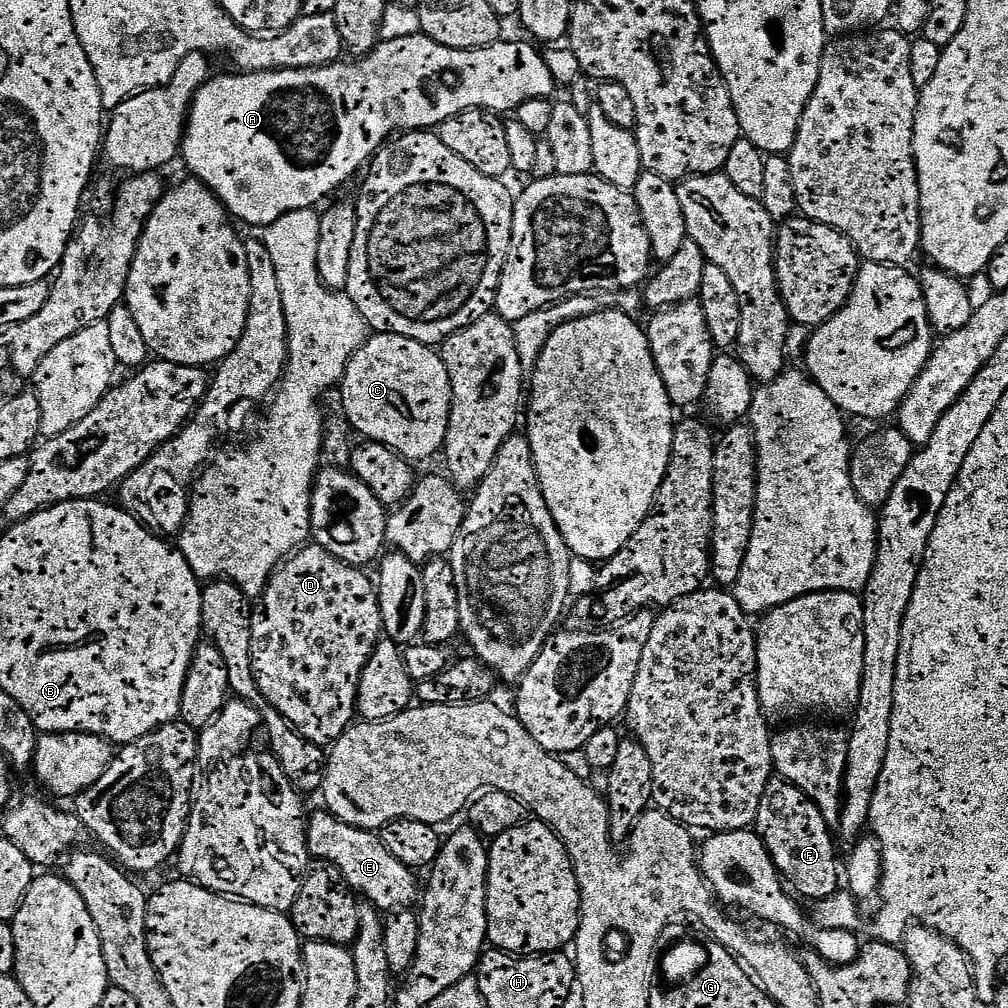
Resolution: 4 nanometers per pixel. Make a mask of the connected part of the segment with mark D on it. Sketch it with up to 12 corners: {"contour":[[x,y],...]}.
{"contour":[[292,553],[252,610],[268,708],[331,746],[382,639],[363,567]]}

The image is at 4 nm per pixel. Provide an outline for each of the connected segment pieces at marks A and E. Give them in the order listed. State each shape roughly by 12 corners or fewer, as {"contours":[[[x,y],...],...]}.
{"contours":[[[384,38],[213,75],[182,160],[237,221],[315,209],[401,130],[558,85],[529,45]],[[319,810],[308,854],[381,913],[417,903],[417,873],[375,831]]]}

